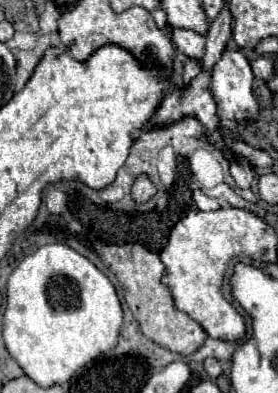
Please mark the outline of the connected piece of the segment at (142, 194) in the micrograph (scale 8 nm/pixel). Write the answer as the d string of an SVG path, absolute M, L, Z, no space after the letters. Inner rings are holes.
M140 175L140 177L136 179L134 187L132 187L132 197L134 197L134 201L138 201L138 203L144 203L144 201L148 201L148 199L150 199L154 193L156 193L156 187L154 187L154 183L152 183L148 177Z

